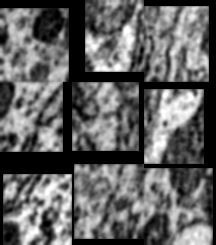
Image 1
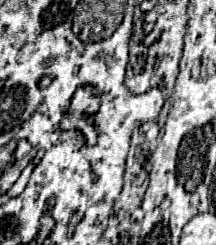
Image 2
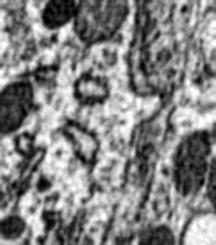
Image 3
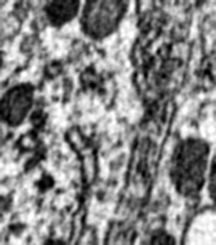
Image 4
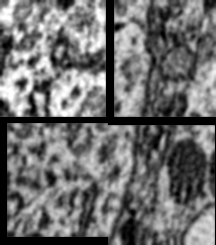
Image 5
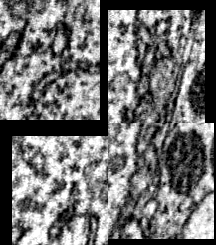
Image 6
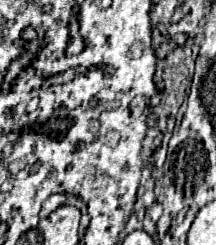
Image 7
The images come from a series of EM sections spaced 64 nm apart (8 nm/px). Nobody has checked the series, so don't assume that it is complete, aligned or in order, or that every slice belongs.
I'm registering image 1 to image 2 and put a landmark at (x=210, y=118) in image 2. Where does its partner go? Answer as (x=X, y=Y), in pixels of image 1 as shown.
(x=197, y=125)

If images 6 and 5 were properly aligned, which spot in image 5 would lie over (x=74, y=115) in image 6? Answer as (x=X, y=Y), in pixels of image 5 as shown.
(x=79, y=112)

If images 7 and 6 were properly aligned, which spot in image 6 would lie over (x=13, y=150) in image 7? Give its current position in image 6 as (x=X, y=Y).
(x=25, y=163)

